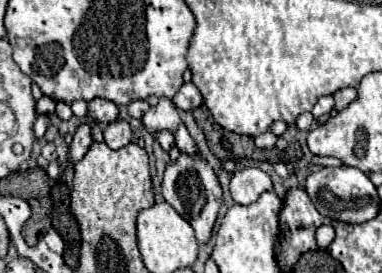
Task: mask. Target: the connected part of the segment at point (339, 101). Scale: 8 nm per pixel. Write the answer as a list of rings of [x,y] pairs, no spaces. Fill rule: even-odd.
[[[352,87],[341,89],[334,94],[335,109],[339,112],[346,108],[357,97],[357,90]]]

